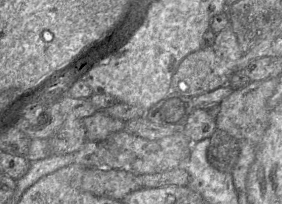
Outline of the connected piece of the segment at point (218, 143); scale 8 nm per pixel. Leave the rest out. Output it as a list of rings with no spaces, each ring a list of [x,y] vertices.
[[[218,128],[209,139],[208,161],[216,169],[231,173],[239,156],[238,140]]]

